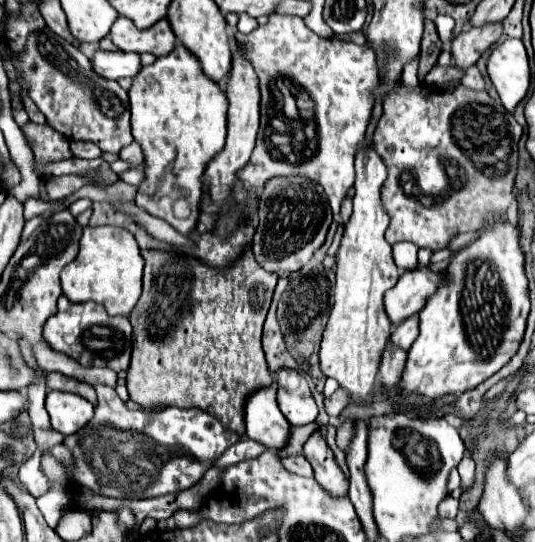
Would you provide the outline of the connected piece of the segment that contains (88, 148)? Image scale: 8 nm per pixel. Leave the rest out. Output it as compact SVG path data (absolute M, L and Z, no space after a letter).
M70 141L72 153L74 157L82 157L82 159L96 159L100 155L98 147L94 143L84 143L84 141Z

